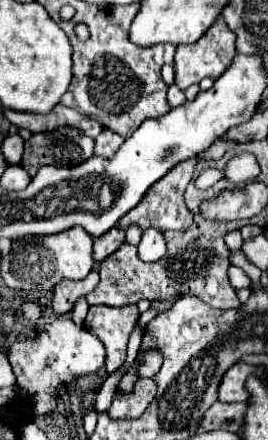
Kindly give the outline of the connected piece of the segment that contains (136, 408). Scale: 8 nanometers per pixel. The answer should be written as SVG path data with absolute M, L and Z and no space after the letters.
M140 379L138 383L134 383L134 389L130 393L116 391L112 405L106 409L106 413L112 419L136 419L152 403L154 391L156 383L152 379Z

